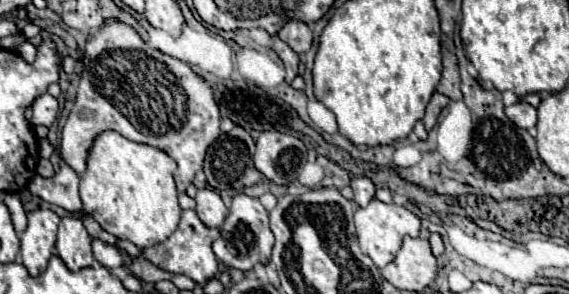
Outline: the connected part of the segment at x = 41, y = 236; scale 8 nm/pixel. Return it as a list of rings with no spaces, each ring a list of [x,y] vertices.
[[[36,209],[28,213],[28,227],[20,235],[22,265],[32,277],[46,271],[50,257],[54,255],[56,231],[60,217],[50,209]]]

